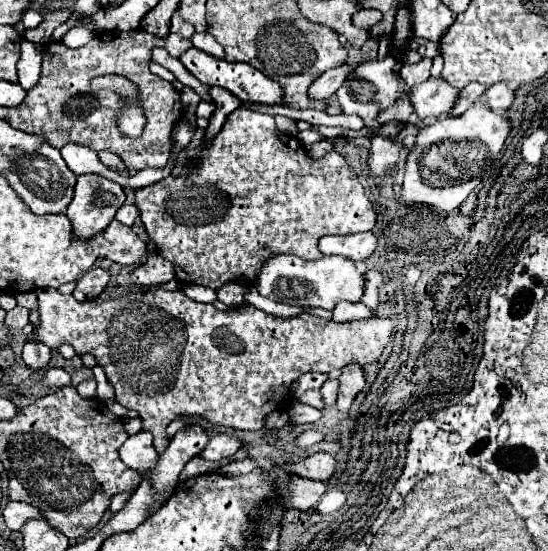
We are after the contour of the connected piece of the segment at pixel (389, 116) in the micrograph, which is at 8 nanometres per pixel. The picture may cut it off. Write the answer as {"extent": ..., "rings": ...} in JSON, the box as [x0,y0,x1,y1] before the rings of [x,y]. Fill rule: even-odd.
{"extent":[379,89,414,124],"rings":[[[407,89],[407,92],[403,96],[403,102],[399,102],[399,106],[391,106],[389,108],[386,108],[385,110],[381,111],[381,114],[379,114],[379,122],[381,124],[389,122],[389,120],[401,120],[401,121],[408,121],[411,114],[413,114],[414,108],[409,102],[409,89]]]}

